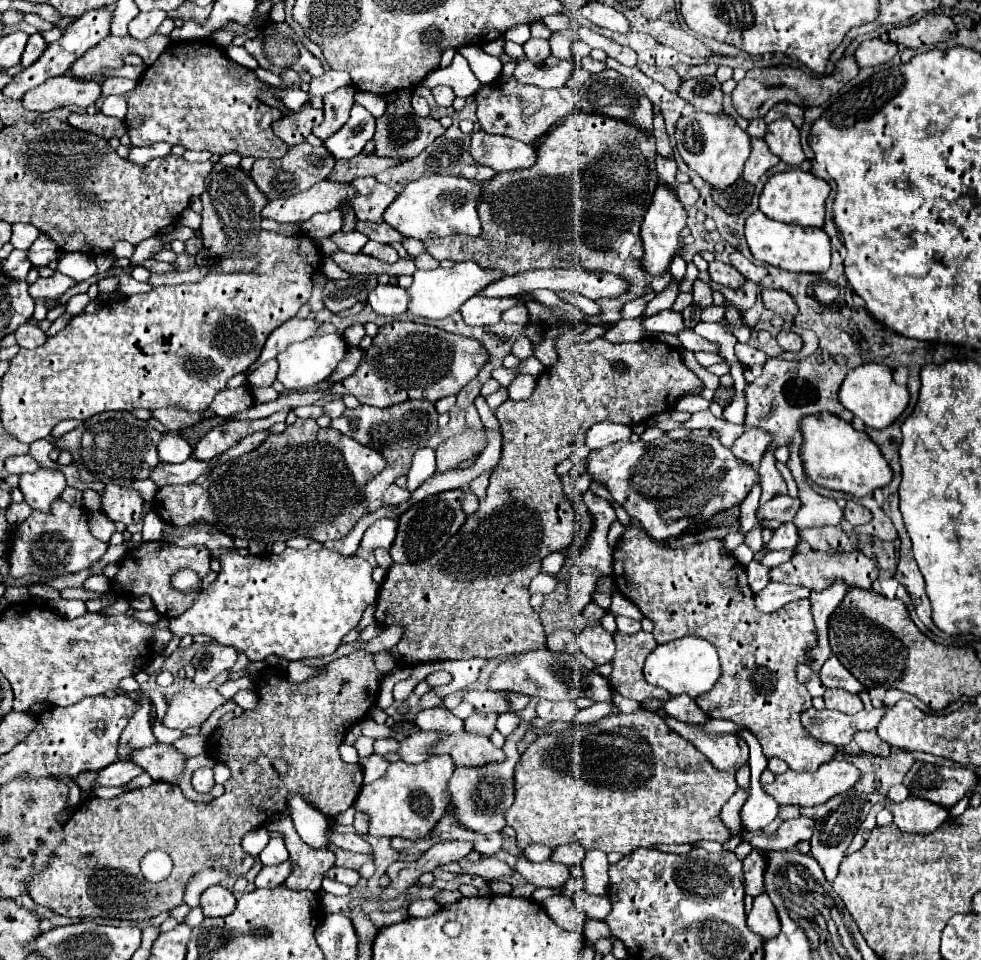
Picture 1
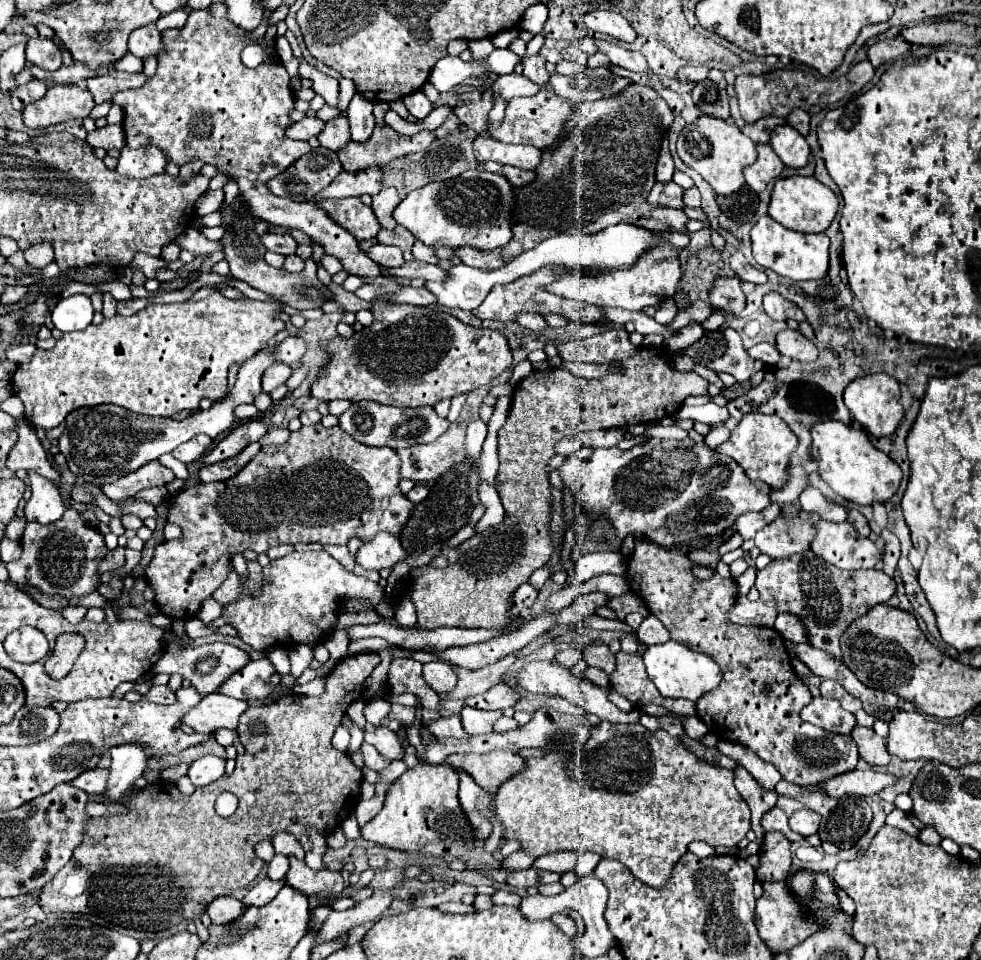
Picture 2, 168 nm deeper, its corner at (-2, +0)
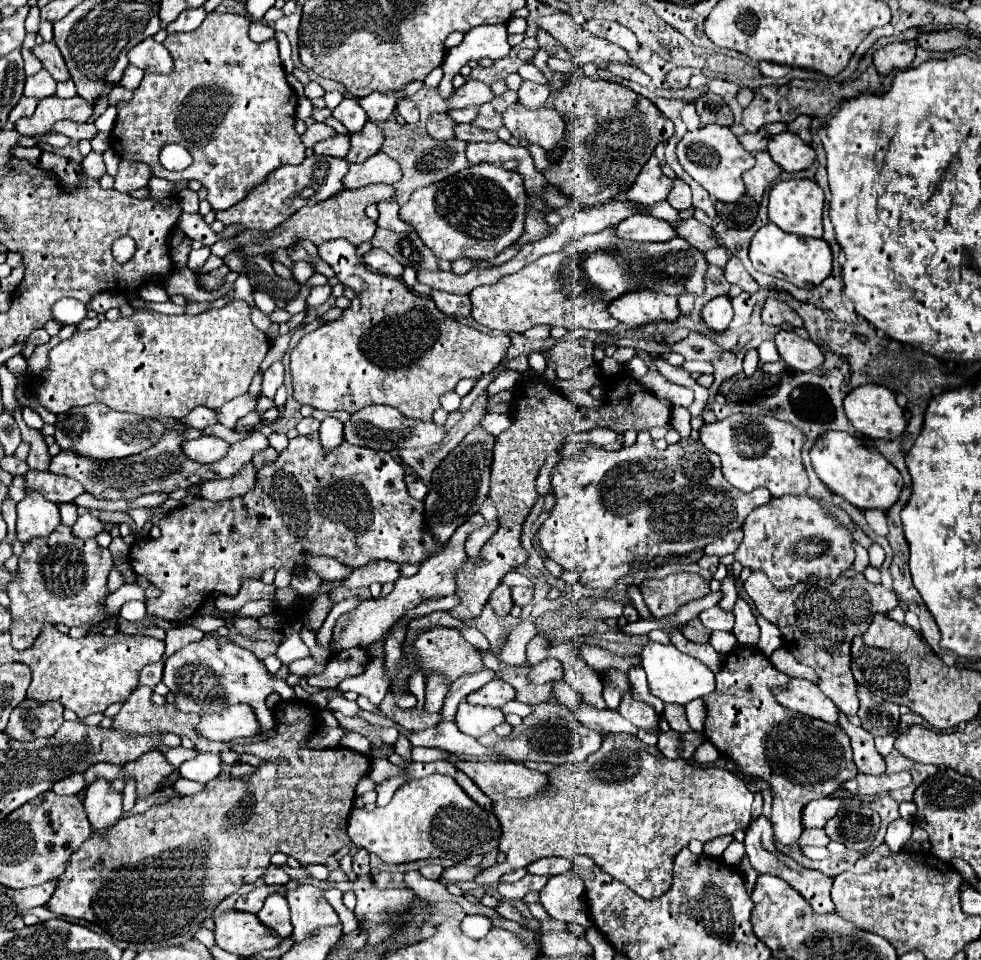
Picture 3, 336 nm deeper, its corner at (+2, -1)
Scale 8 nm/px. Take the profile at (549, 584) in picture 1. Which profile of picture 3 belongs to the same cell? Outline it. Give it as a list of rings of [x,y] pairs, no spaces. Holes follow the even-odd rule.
[[[500,584],[500,588],[496,588],[496,592],[492,592],[488,604],[492,606],[492,610],[500,616],[500,618],[506,618],[514,606],[512,602],[512,596],[510,596],[510,586],[506,584]]]

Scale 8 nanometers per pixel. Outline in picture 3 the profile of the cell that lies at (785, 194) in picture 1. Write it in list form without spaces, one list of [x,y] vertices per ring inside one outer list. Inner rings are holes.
[[[782,180],[776,182],[770,190],[768,200],[768,218],[784,232],[796,236],[814,236],[822,238],[822,208],[824,208],[824,192],[814,180]]]

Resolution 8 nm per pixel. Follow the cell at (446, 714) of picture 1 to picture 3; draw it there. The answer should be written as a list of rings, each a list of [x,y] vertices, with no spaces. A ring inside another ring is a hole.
[[[438,722],[436,726],[430,726],[420,732],[408,734],[412,746],[430,746],[430,748],[440,748],[444,752],[458,754],[466,760],[484,760],[488,750],[478,744],[474,738],[462,734],[454,722]]]

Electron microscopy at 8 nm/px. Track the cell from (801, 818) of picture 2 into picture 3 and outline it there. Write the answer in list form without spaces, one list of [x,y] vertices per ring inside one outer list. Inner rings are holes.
[[[836,798],[812,800],[810,804],[804,806],[802,828],[824,828],[824,824],[838,812],[840,806],[842,806],[842,802]]]

